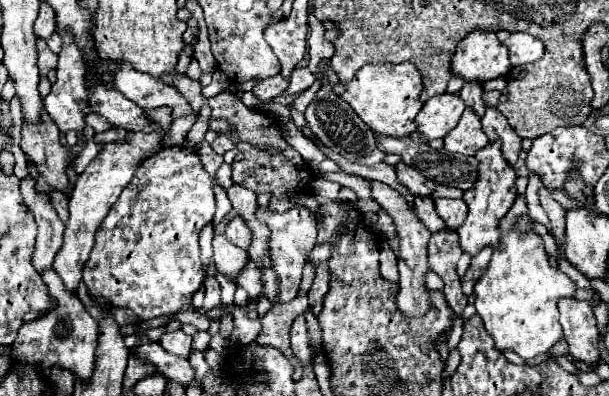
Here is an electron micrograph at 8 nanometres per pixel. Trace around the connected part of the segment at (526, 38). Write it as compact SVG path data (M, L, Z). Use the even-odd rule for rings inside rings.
M524 32L510 34L510 38L504 42L504 46L510 50L510 64L512 66L536 62L544 54L544 44L538 38L524 34Z

